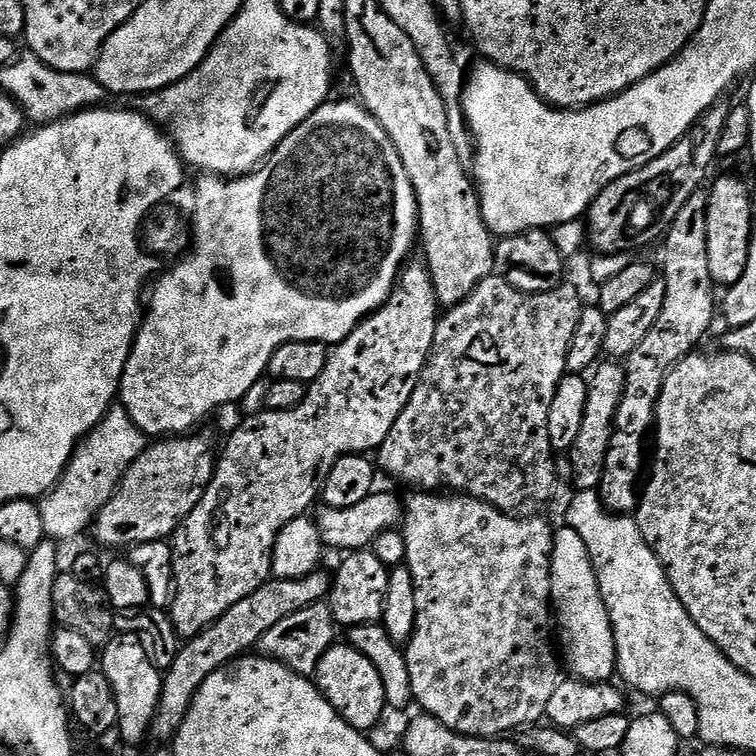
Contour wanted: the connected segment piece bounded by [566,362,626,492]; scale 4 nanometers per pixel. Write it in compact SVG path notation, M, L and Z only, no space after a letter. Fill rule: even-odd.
M600 362L595 365L588 380L586 415L582 417L578 439L575 440L571 452L566 456L566 460L572 463L572 480L577 484L575 487L582 492L595 492L604 483L604 467L606 466L606 454L610 450L612 441L614 418L618 414L618 406L622 402L626 390L626 374L623 363L604 363Z

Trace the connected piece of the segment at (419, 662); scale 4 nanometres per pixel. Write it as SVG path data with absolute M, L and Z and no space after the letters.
M416 490L409 500L405 499L402 504L402 531L404 533L404 541L406 542L406 550L408 558L406 567L410 574L413 575L414 595L417 603L417 620L413 628L411 639L406 644L404 657L406 658L406 666L410 670L410 686L412 687L412 699L417 705L421 704L423 711L429 716L438 718L438 722L442 722L446 726L450 726L455 732L466 733L468 736L486 736L489 738L499 737L501 734L512 734L517 730L527 729L529 726L535 725L537 722L545 719L548 711L548 703L550 697L554 695L554 690L560 685L562 679L562 664L558 659L558 648L554 643L554 613L552 611L552 538L554 535L553 525L548 525L540 516L524 516L519 520L519 515L513 514L511 511L496 508L493 504L488 504L485 500L480 500L477 496L469 494L441 494L436 490Z

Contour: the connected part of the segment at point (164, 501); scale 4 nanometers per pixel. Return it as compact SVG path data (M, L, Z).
M180 434L149 443L143 454L124 471L112 500L97 516L94 533L98 543L108 548L127 549L155 540L168 540L175 533L204 497L216 470L218 456L215 451L212 453L211 442L196 435L200 434Z

